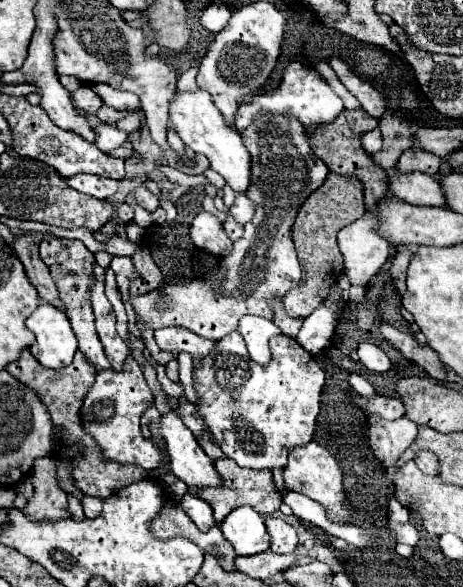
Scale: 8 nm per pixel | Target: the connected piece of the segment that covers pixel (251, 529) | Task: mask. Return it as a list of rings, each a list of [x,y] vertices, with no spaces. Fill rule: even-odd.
[[[252,507],[234,509],[220,525],[224,539],[236,549],[236,555],[256,555],[270,547],[264,519]]]

